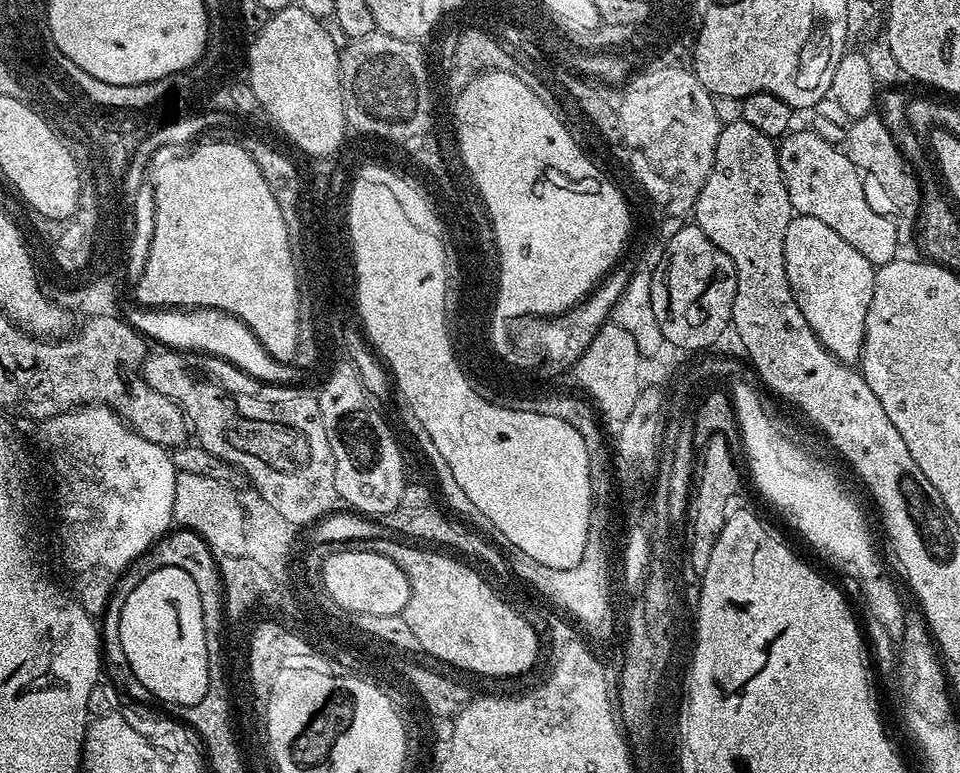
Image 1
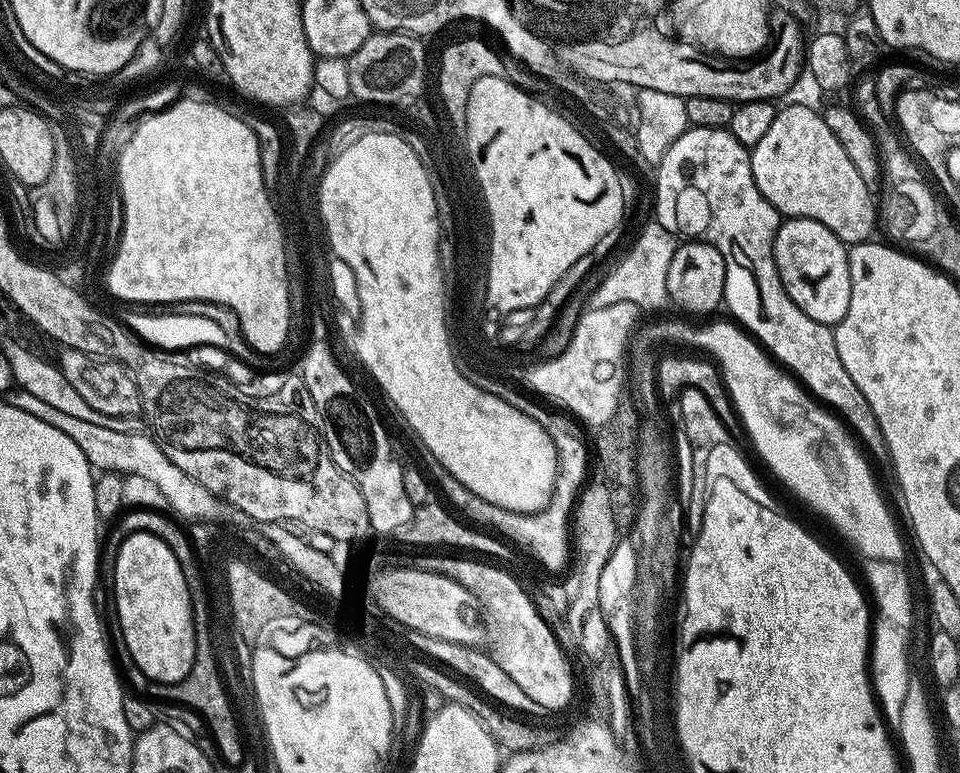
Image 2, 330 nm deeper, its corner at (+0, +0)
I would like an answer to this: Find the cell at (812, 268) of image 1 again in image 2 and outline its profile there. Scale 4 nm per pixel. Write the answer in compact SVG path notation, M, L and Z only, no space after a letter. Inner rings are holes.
M788 218L776 231L772 257L786 294L814 322L835 326L850 310L848 248L822 222Z

